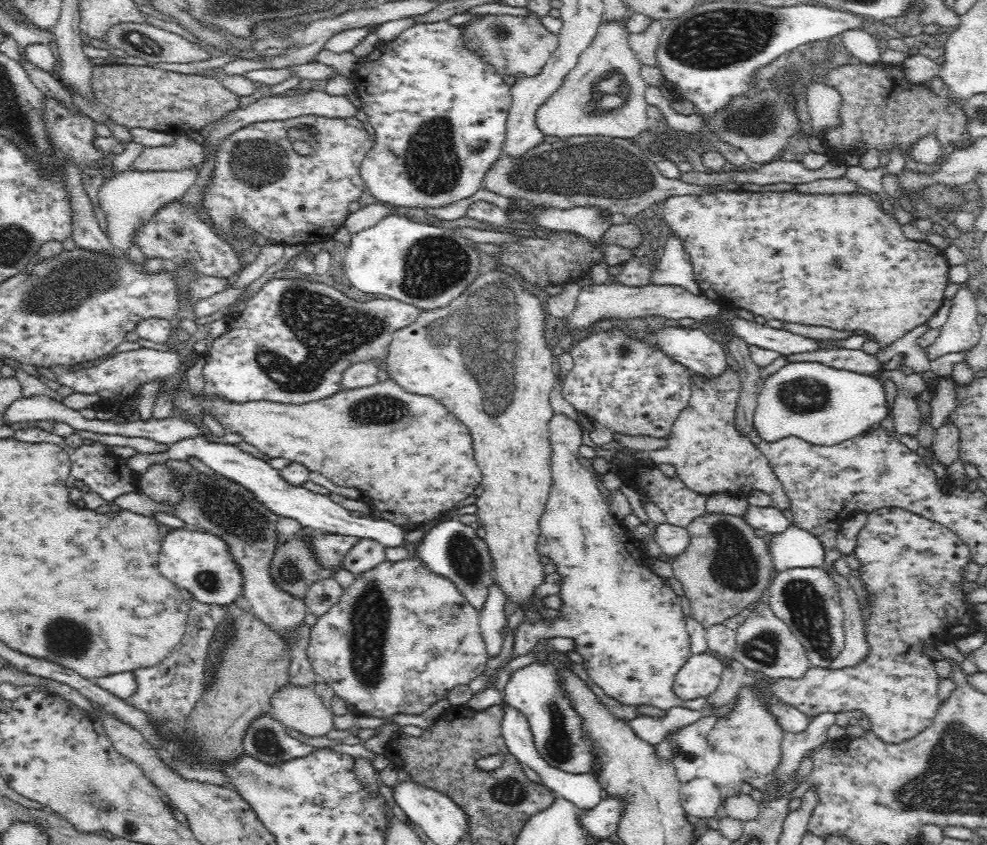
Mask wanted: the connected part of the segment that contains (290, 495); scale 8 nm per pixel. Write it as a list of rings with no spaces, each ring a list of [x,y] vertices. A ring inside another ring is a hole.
[[[190,436],[190,438],[180,438],[172,444],[165,446],[163,460],[168,458],[176,458],[177,460],[188,460],[196,458],[200,460],[204,466],[208,466],[214,470],[217,475],[228,478],[246,488],[252,497],[256,497],[258,503],[264,505],[268,510],[279,514],[282,517],[294,518],[303,526],[310,526],[322,531],[344,533],[346,535],[354,535],[358,538],[372,539],[381,542],[385,547],[406,546],[406,534],[402,527],[391,519],[370,516],[354,516],[346,508],[333,502],[329,496],[312,492],[303,486],[294,486],[284,482],[276,470],[269,464],[256,458],[234,444],[226,444],[226,442],[214,442],[210,436]]]

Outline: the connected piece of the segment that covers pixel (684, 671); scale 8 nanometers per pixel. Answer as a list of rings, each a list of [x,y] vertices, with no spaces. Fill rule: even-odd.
[[[709,653],[692,654],[671,676],[671,692],[684,700],[708,697],[722,680],[724,667]]]

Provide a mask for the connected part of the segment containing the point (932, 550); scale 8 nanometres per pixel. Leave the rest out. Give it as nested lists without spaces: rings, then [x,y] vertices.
[[[886,506],[886,508],[878,508],[878,510],[874,509],[873,511],[866,511],[866,522],[860,526],[860,530],[856,532],[856,536],[854,536],[856,540],[856,546],[854,546],[854,561],[852,563],[852,567],[854,569],[855,577],[858,578],[858,582],[860,582],[860,588],[864,588],[864,592],[866,592],[866,606],[868,608],[859,608],[861,610],[861,614],[864,614],[866,618],[862,620],[862,630],[864,634],[865,646],[868,646],[868,656],[864,656],[858,664],[852,664],[852,666],[844,666],[844,668],[824,668],[824,667],[816,667],[810,666],[806,672],[804,672],[802,678],[779,678],[776,679],[773,683],[768,683],[768,693],[776,693],[778,698],[787,702],[791,706],[794,706],[798,712],[802,712],[809,719],[814,719],[817,716],[826,713],[844,713],[848,712],[848,710],[852,710],[852,708],[856,708],[856,710],[862,710],[866,716],[868,716],[868,720],[870,720],[870,730],[875,733],[875,736],[880,738],[886,742],[896,742],[898,740],[902,740],[904,738],[911,737],[914,733],[917,733],[920,729],[928,726],[930,724],[930,720],[934,718],[935,708],[937,704],[941,701],[938,697],[938,684],[940,682],[940,677],[936,672],[934,672],[934,664],[932,664],[932,660],[924,654],[924,650],[926,646],[930,646],[930,640],[936,634],[954,634],[954,632],[948,632],[954,624],[949,622],[950,620],[950,612],[948,612],[948,616],[946,616],[946,612],[942,612],[942,608],[938,610],[940,614],[944,614],[942,618],[944,620],[940,620],[940,618],[936,618],[936,620],[928,620],[924,621],[924,616],[928,616],[928,612],[932,614],[932,610],[928,610],[928,596],[940,596],[940,594],[946,594],[946,598],[942,596],[942,602],[946,600],[948,604],[950,604],[950,594],[952,594],[952,602],[954,602],[954,592],[960,592],[960,588],[962,588],[961,584],[964,580],[960,579],[960,570],[964,569],[966,564],[971,562],[970,551],[968,545],[954,532],[950,530],[950,528],[940,524],[936,521],[930,520],[922,515],[914,514],[913,512],[902,510],[896,507]]]

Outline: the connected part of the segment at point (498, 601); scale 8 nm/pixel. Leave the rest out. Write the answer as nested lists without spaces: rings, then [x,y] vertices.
[[[492,583],[492,586],[488,587],[484,604],[480,607],[478,615],[478,632],[489,656],[492,656],[490,652],[494,652],[496,656],[498,654],[496,650],[502,650],[500,638],[507,624],[505,607],[504,594],[496,584]]]

